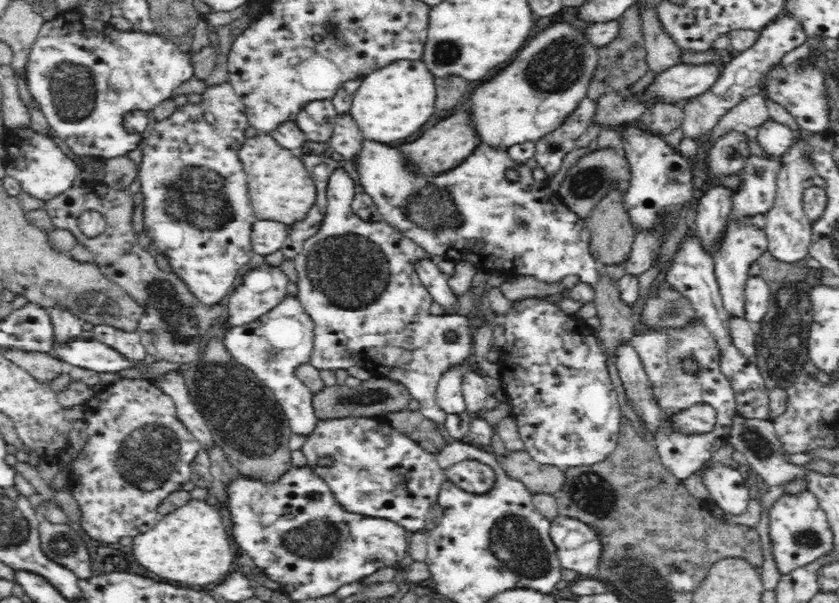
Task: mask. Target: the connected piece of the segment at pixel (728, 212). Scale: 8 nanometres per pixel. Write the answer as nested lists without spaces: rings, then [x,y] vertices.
[[[724,186],[711,187],[699,197],[697,217],[695,218],[697,232],[701,240],[714,240],[733,213],[734,190]]]

